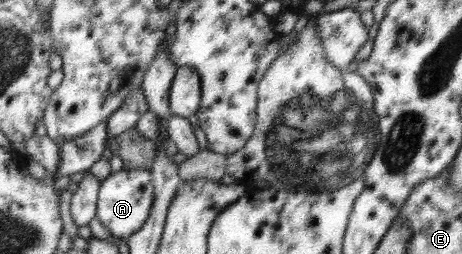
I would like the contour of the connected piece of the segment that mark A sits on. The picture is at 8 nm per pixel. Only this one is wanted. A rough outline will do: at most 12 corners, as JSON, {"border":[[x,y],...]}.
{"border":[[121,170],[99,184],[96,219],[128,237],[149,218],[148,170]]}

